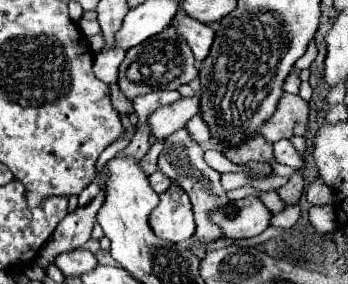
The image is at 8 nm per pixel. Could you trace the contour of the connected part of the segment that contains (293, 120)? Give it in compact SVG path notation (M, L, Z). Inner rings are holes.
M283 94L273 118L263 126L261 134L267 142L277 142L291 136L305 136L309 122L309 104L297 94Z

